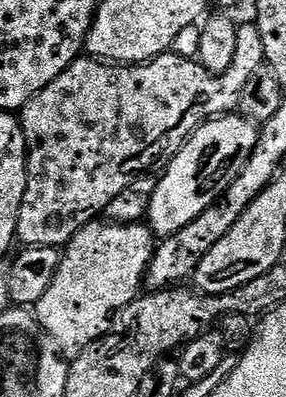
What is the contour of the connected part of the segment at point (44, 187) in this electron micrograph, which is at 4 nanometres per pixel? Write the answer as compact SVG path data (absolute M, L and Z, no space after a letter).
M257 22L242 23L238 29L238 40L236 41L236 57L232 57L232 65L219 75L213 75L208 69L204 69L201 63L194 59L186 59L182 55L167 53L158 55L148 63L136 63L133 65L115 65L105 61L99 61L93 57L79 57L75 59L72 66L64 69L56 81L52 81L38 95L30 98L29 103L20 112L20 122L22 124L22 136L26 138L26 192L24 201L20 205L18 214L17 242L26 247L57 247L65 248L70 239L79 229L86 224L95 222L105 212L106 203L112 201L132 180L138 178L143 173L153 172L153 167L161 168L169 163L175 151L179 151L185 145L190 134L202 123L207 123L210 119L216 119L219 115L229 115L235 110L240 101L240 93L244 93L244 81L256 73L264 65L264 44L260 42L260 29Z

